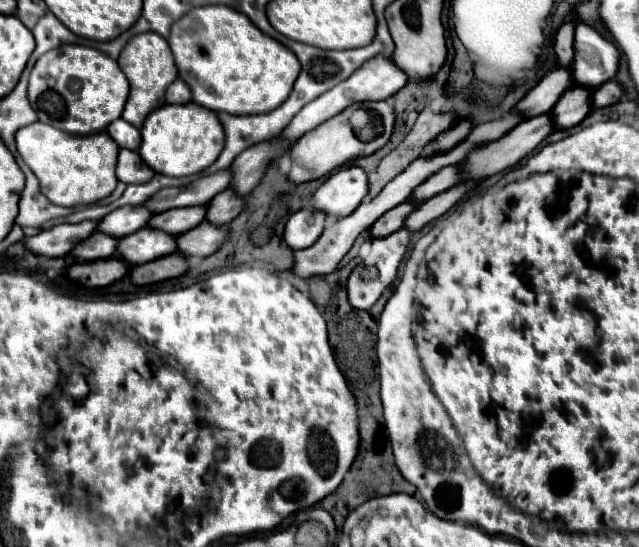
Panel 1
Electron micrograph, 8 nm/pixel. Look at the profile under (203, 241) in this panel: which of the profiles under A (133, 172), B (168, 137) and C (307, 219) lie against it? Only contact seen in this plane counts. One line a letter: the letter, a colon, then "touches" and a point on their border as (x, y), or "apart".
A: apart
B: apart
C: apart

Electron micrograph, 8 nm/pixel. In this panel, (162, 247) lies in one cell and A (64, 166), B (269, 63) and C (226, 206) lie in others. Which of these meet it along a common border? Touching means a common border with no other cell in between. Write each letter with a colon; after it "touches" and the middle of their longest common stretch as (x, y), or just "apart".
A: apart
B: apart
C: apart

